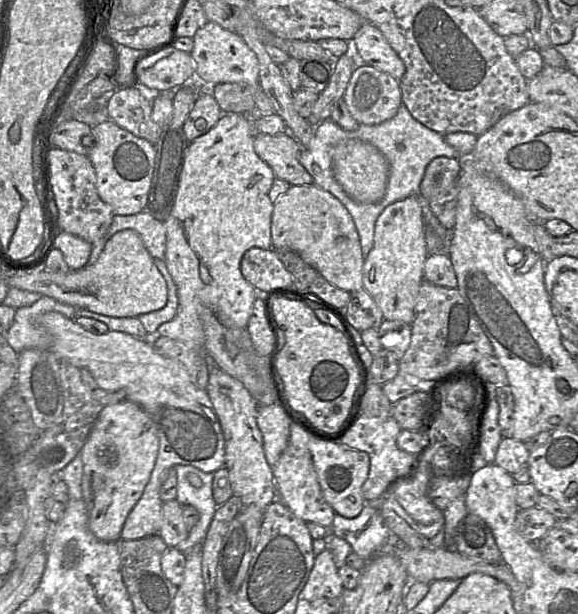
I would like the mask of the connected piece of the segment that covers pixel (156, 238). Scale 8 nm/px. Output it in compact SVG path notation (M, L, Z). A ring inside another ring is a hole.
M144 210L133 215L114 215L106 235L92 244L92 251L86 265L94 264L106 241L118 231L125 229L132 229L140 235L153 259L164 260L167 240L165 224L156 220L149 212Z

